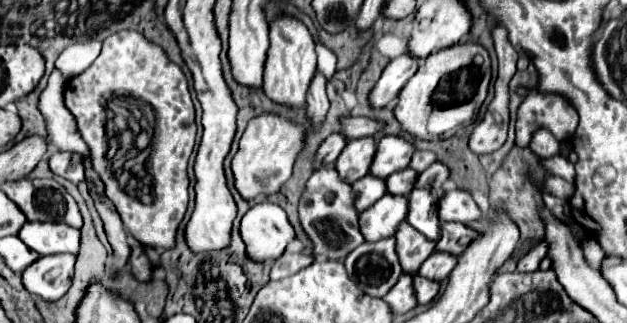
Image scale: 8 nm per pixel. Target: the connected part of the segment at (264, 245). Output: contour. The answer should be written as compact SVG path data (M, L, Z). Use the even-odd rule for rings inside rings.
M263 201L255 203L241 219L241 237L253 261L267 261L281 257L295 233L285 211L275 203Z

